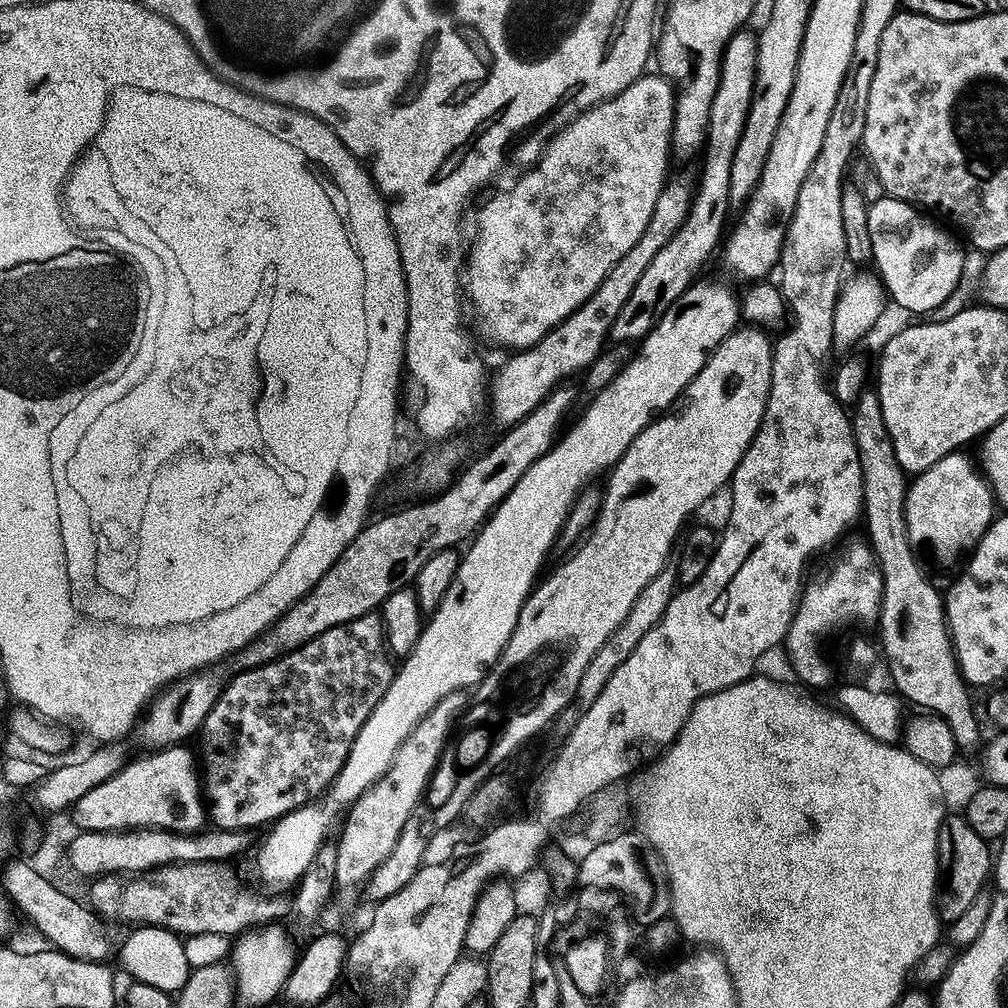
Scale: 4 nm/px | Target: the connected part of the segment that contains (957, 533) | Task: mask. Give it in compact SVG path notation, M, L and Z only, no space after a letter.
M957 450L934 462L925 472L915 473L907 485L905 520L908 537L913 545L924 542L932 547L940 562L952 562L965 548L974 548L992 524L998 505L977 461L967 456L967 451Z

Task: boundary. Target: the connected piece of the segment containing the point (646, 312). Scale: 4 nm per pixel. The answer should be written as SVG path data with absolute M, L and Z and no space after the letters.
M737 29L724 47L718 90L715 91L714 101L711 102L708 119L708 134L703 149L704 162L700 178L696 180L693 197L689 201L688 212L675 234L659 248L650 266L639 276L630 298L623 304L618 317L611 324L609 339L613 343L638 342L647 336L662 314L695 281L696 270L703 266L723 239L728 210L730 211L732 206L729 200L730 170L749 112L757 66L757 35L746 29Z

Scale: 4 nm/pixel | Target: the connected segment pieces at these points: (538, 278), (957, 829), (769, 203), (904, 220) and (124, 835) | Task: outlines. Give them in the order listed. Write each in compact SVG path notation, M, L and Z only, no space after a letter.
M645 74L639 76L626 90L618 95L611 96L601 104L593 108L583 109L579 114L573 115L572 119L543 145L539 153L540 161L529 172L524 172L505 192L496 192L480 208L476 216L476 237L470 240L470 247L466 252L466 263L462 269L462 292L472 303L476 311L476 320L480 323L480 332L488 344L497 344L507 350L523 350L533 348L541 338L550 334L574 310L578 310L591 298L594 290L606 278L606 274L620 261L622 254L630 250L642 238L646 226L652 221L652 215L656 204L660 201L660 194L666 187L664 175L668 172L668 160L670 161L670 149L672 147L672 119L676 113L676 94L673 85L659 74Z
M959 813L945 815L939 828L937 861L943 870L936 892L936 914L941 923L951 924L966 912L981 892L987 878L989 881L992 867L992 850L989 843L976 834L968 821Z
M808 50L798 58L793 90L773 145L770 146L761 177L742 205L740 213L744 213L741 214L736 229L727 233L722 248L729 270L743 282L763 281L767 272L777 267L780 247L784 245L784 229L796 205L798 190L802 190L802 182L810 166L814 166L818 150L822 150L822 138L826 138L826 122L830 122L830 110L834 110L834 98L838 98L845 68L845 61L836 52Z
M883 196L868 205L868 217L870 218L870 246L872 247L872 259L875 271L890 297L891 303L905 308L908 312L935 313L950 298L957 288L961 287L964 280L965 249L956 245L955 235L947 236L939 223L931 224L929 217L921 209L907 204L893 196Z
M146 828L123 832L86 832L80 830L68 844L66 864L80 876L95 878L113 874L139 874L150 872L167 864L193 864L194 862L231 861L231 856L248 848L247 831L228 832L216 828L195 832L173 832L167 828Z

